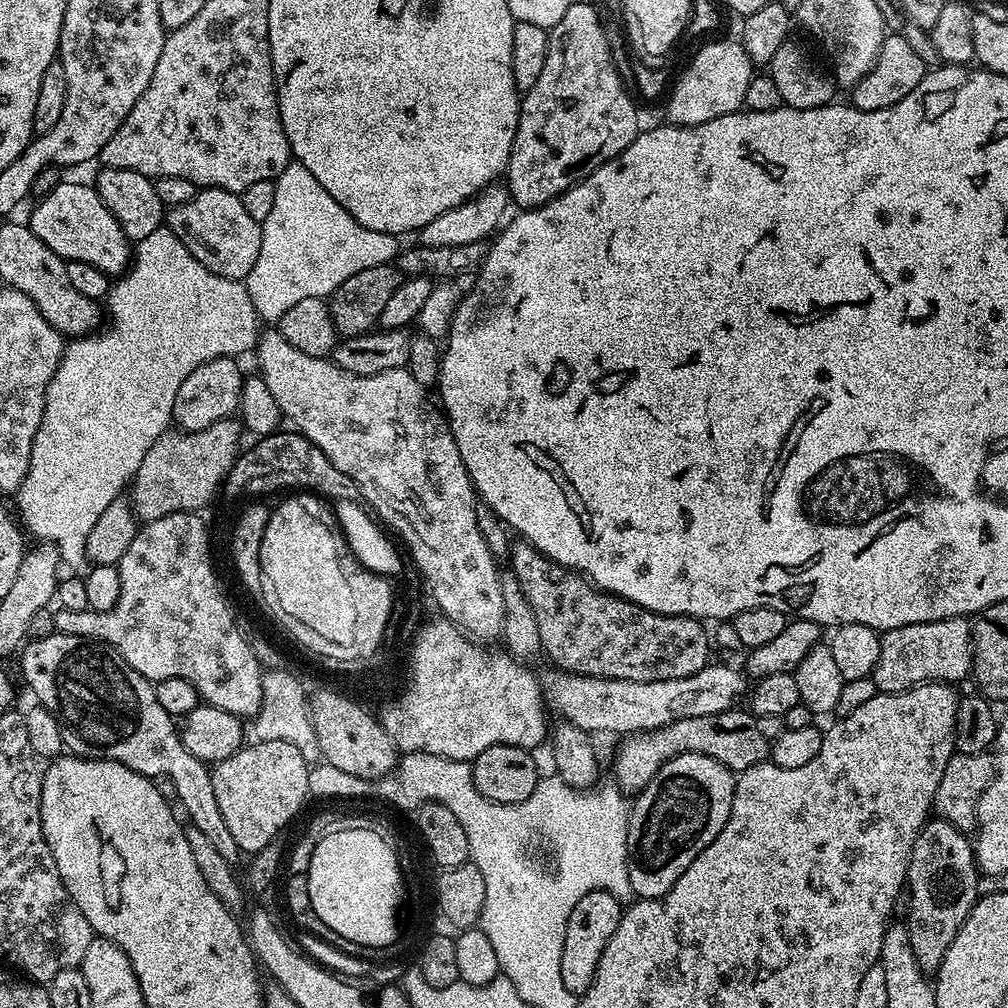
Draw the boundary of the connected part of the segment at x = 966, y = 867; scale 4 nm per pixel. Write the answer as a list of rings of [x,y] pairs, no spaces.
[[[929,819],[914,842],[906,881],[910,946],[914,946],[914,958],[918,958],[918,966],[926,974],[939,969],[946,958],[946,950],[950,950],[950,942],[954,942],[958,930],[962,930],[970,910],[976,905],[976,876],[973,841],[950,822]]]

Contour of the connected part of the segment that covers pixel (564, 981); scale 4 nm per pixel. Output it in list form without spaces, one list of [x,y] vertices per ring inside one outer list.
[[[594,890],[586,894],[586,898],[578,898],[578,902],[568,909],[566,934],[560,955],[560,987],[570,990],[570,994],[577,998],[590,990],[598,962],[602,958],[602,950],[606,950],[606,942],[614,938],[614,930],[618,930],[621,915],[621,901],[616,900],[614,894],[602,890]]]

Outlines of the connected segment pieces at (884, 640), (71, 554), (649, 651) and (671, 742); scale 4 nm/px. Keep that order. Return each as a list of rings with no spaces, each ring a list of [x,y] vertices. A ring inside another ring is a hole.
[[[955,616],[938,622],[918,622],[898,626],[880,638],[878,662],[871,674],[877,693],[905,692],[920,684],[943,682],[955,685],[955,680],[968,680],[972,671],[972,629],[967,619]]]
[[[161,226],[158,230],[154,230],[154,234],[146,234],[146,238],[142,238],[135,245],[134,259],[131,261],[128,271],[111,285],[106,297],[106,316],[107,319],[108,316],[112,319],[108,324],[108,329],[106,329],[106,324],[103,330],[97,331],[95,334],[73,339],[67,345],[64,357],[60,359],[58,370],[54,370],[54,378],[46,390],[42,422],[38,426],[38,434],[34,434],[34,446],[30,450],[30,470],[26,474],[19,492],[14,496],[17,506],[20,507],[21,517],[19,516],[19,519],[22,521],[23,527],[29,533],[32,531],[37,536],[35,538],[37,541],[54,544],[61,561],[67,567],[69,564],[72,567],[69,569],[72,570],[80,570],[76,568],[84,570],[89,567],[86,538],[90,538],[90,529],[93,528],[94,522],[98,522],[98,518],[102,518],[102,510],[106,510],[106,506],[110,506],[110,502],[121,499],[123,492],[120,491],[123,488],[125,491],[129,487],[138,466],[142,466],[142,458],[146,458],[146,450],[150,450],[150,446],[154,446],[157,438],[169,431],[170,425],[173,423],[174,398],[178,398],[178,389],[181,388],[182,382],[186,382],[186,378],[190,378],[190,374],[194,374],[194,370],[198,370],[198,366],[202,366],[202,362],[223,356],[240,358],[243,352],[251,353],[255,349],[257,339],[262,331],[262,321],[256,315],[254,302],[250,302],[247,287],[241,281],[222,278],[218,274],[206,270],[206,266],[202,266],[202,262],[198,262],[198,258],[194,258],[194,254],[190,254],[190,250],[186,250],[186,246],[182,246],[180,239],[167,226]]]
[[[527,542],[513,543],[511,564],[510,572],[516,576],[522,594],[534,612],[543,655],[548,655],[560,667],[561,673],[597,676],[603,680],[658,682],[670,678],[690,678],[690,674],[698,674],[698,670],[708,667],[708,632],[704,629],[707,627],[692,616],[663,616],[620,596],[613,596],[597,588],[580,573],[546,558]]]
[[[729,710],[718,714],[706,714],[702,718],[684,718],[673,724],[655,728],[653,732],[637,732],[616,752],[615,783],[625,794],[638,794],[658,774],[667,760],[673,760],[683,752],[697,752],[706,758],[722,762],[733,774],[746,771],[750,766],[763,764],[770,756],[770,741],[762,738],[758,722],[751,711]]]

